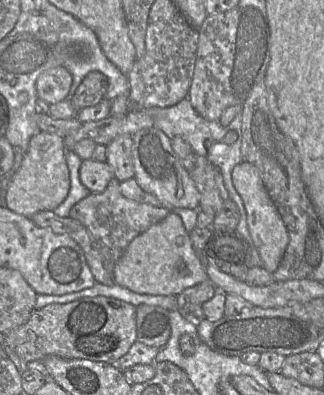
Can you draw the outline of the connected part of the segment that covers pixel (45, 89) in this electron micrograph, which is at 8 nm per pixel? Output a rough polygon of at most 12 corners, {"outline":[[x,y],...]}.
{"outline":[[62,66],[36,82],[38,97],[49,104],[68,99],[73,76]]}

